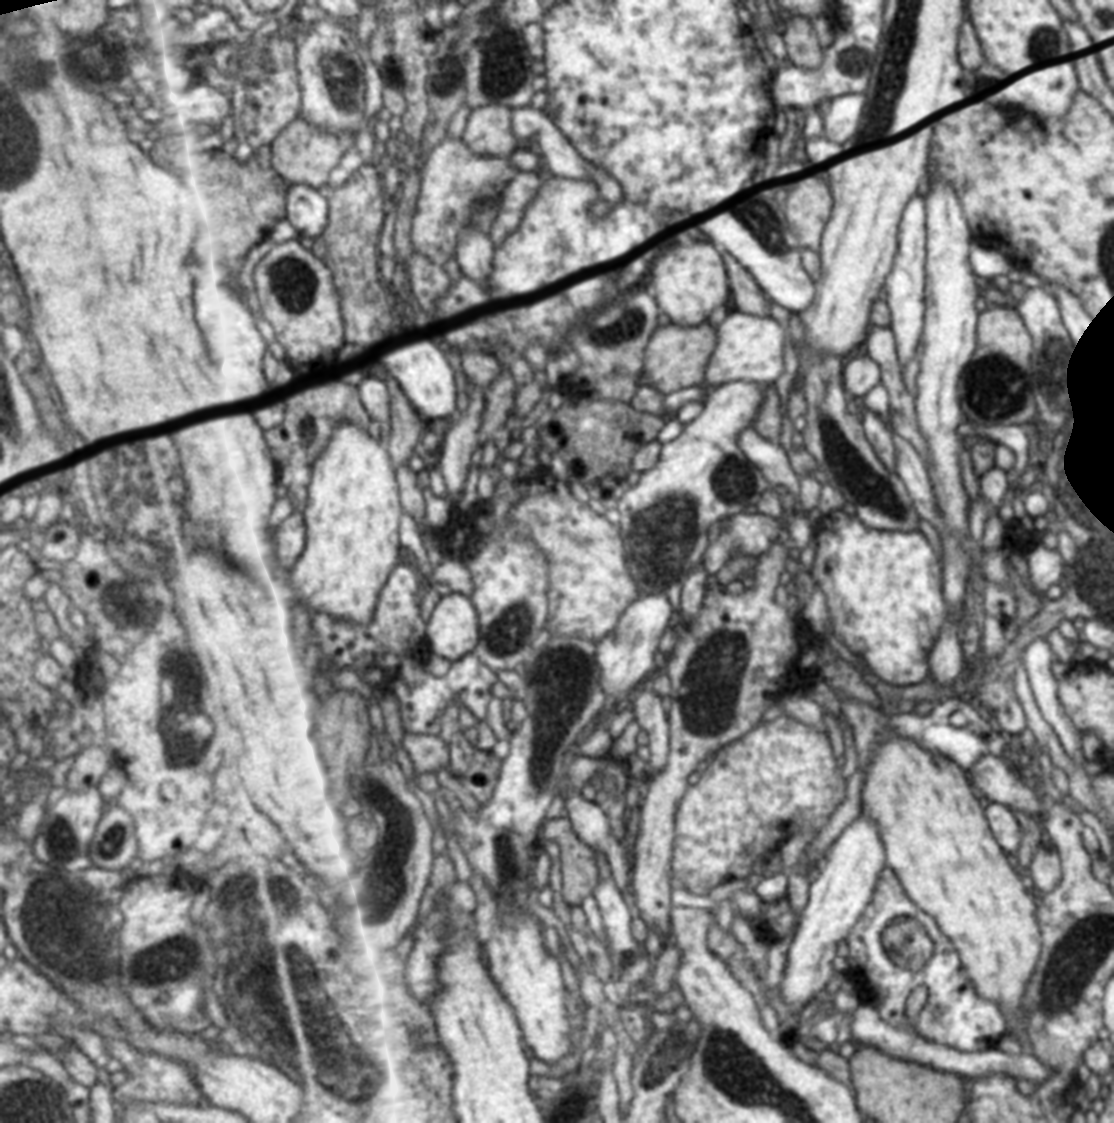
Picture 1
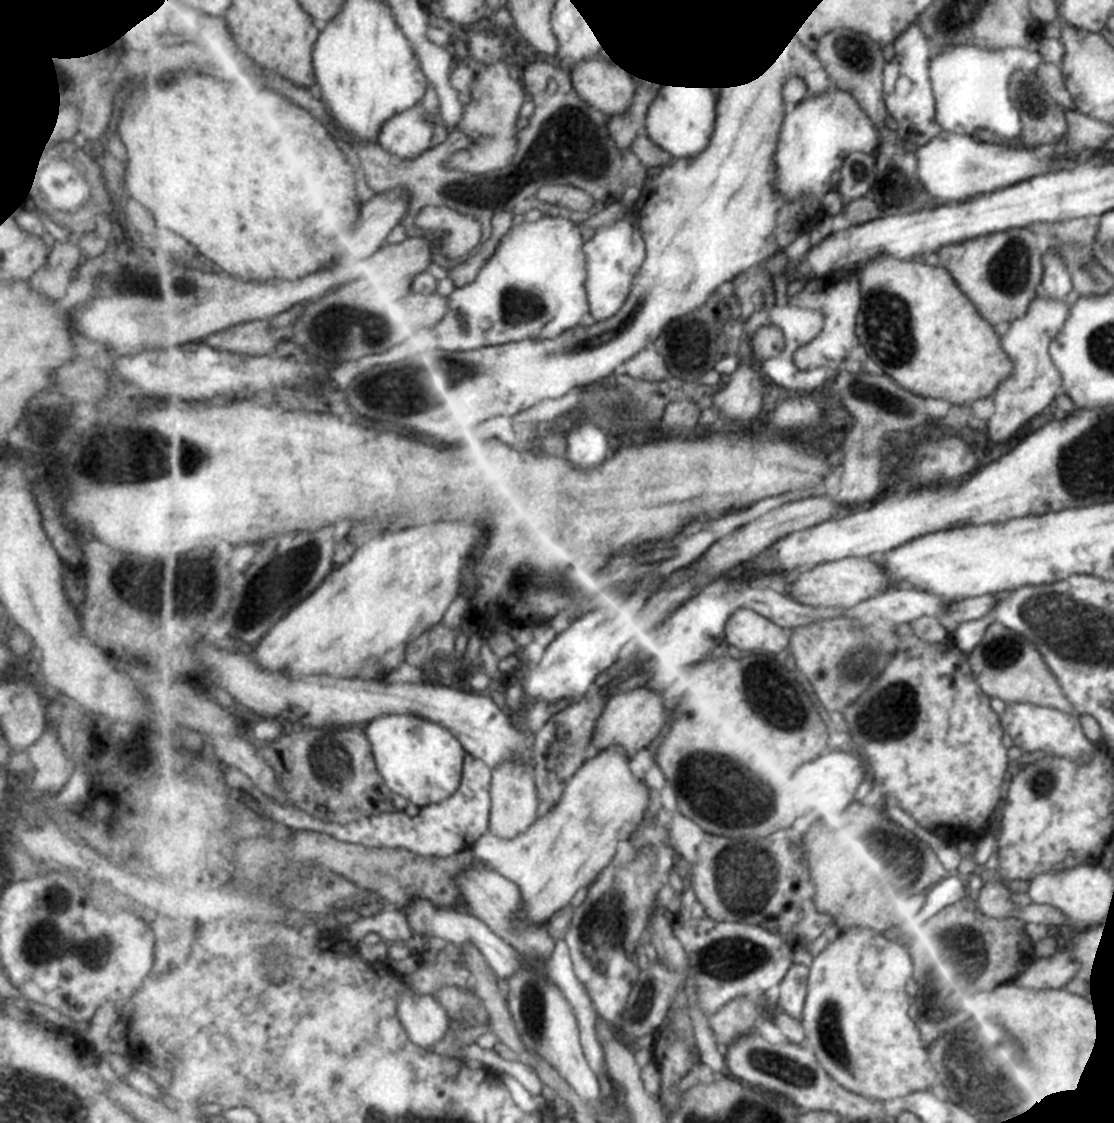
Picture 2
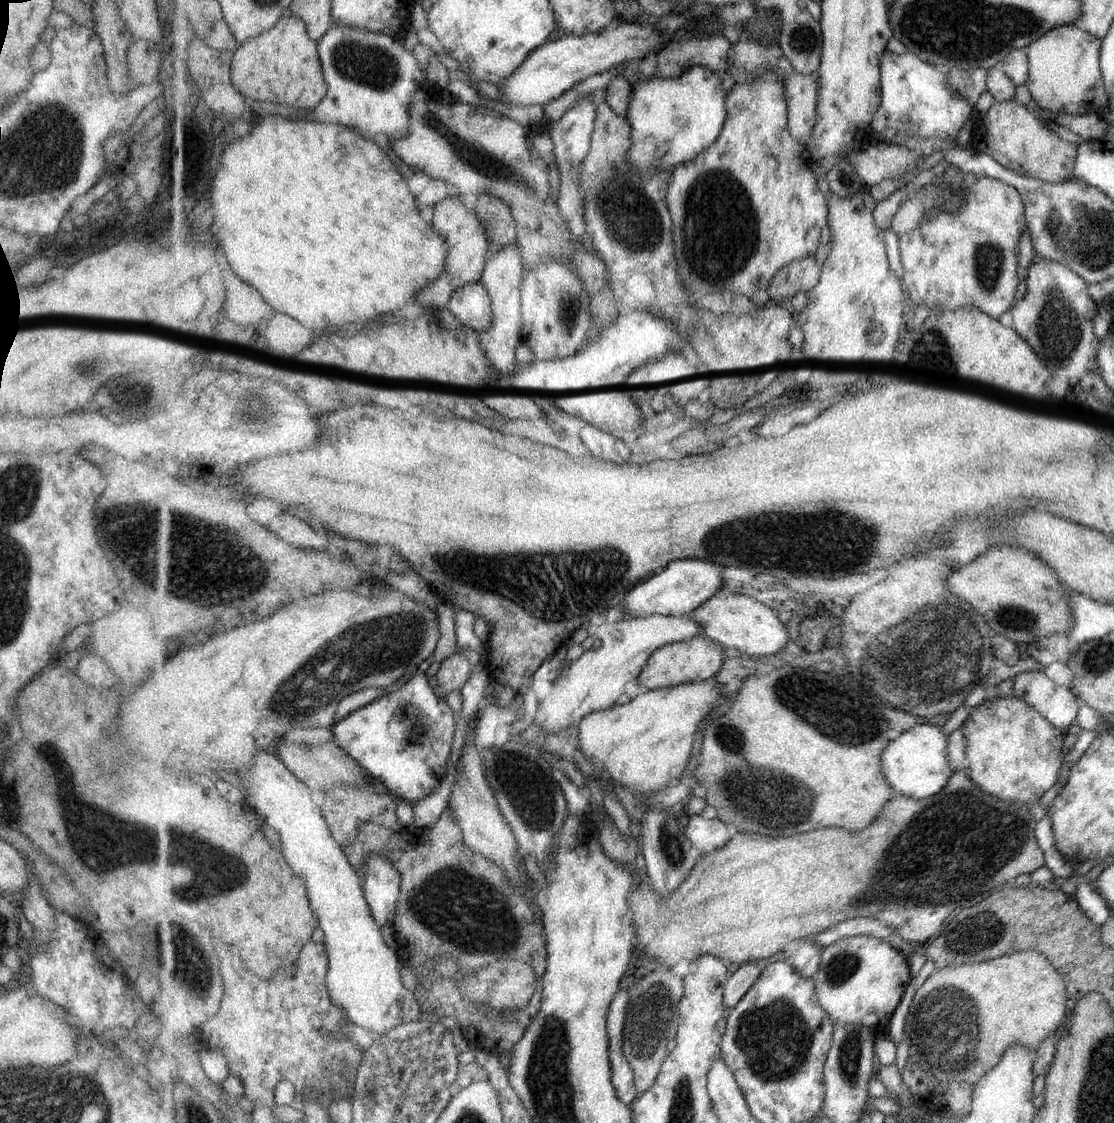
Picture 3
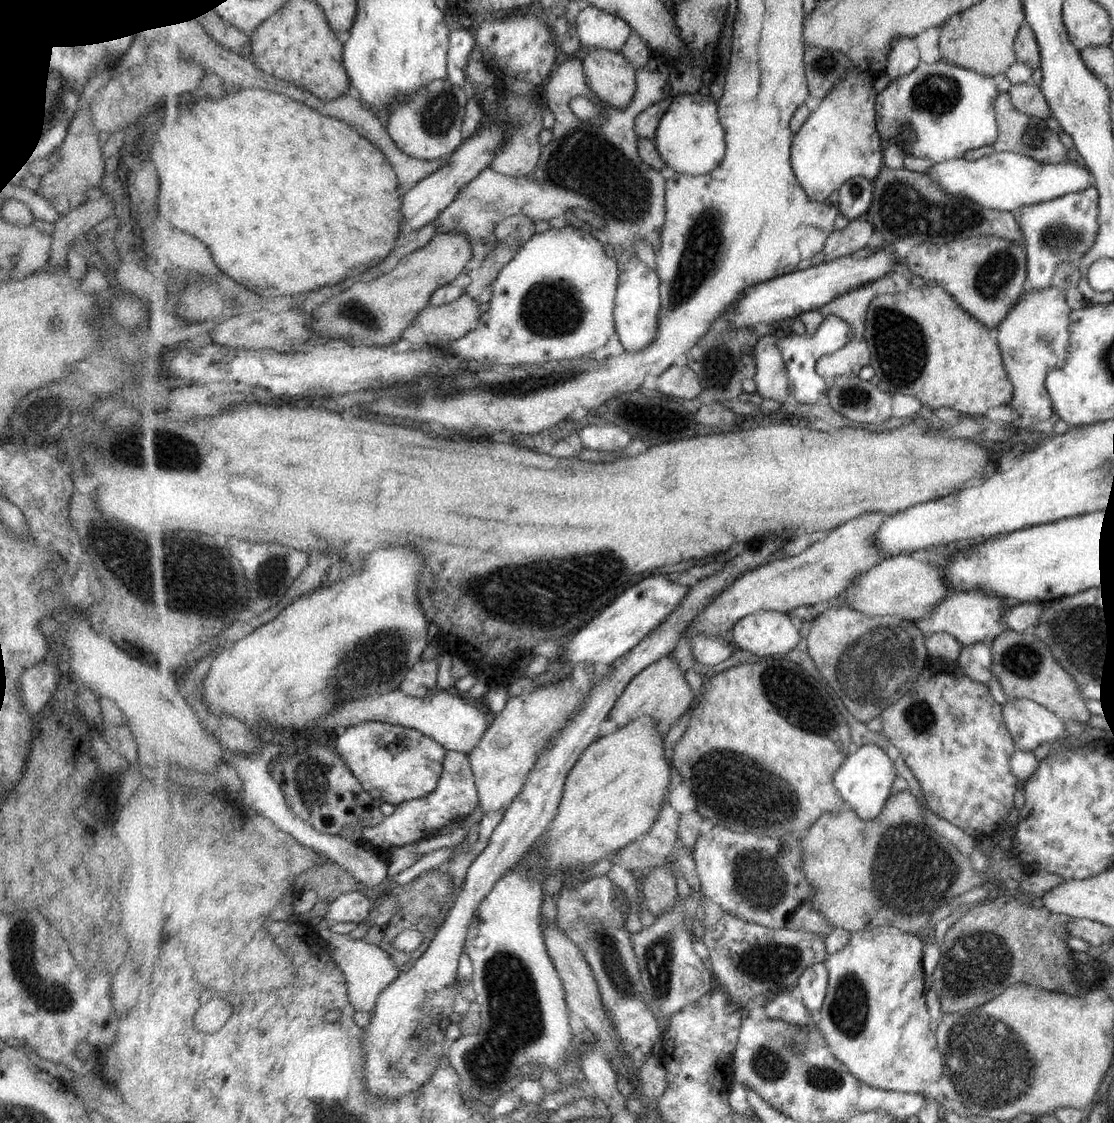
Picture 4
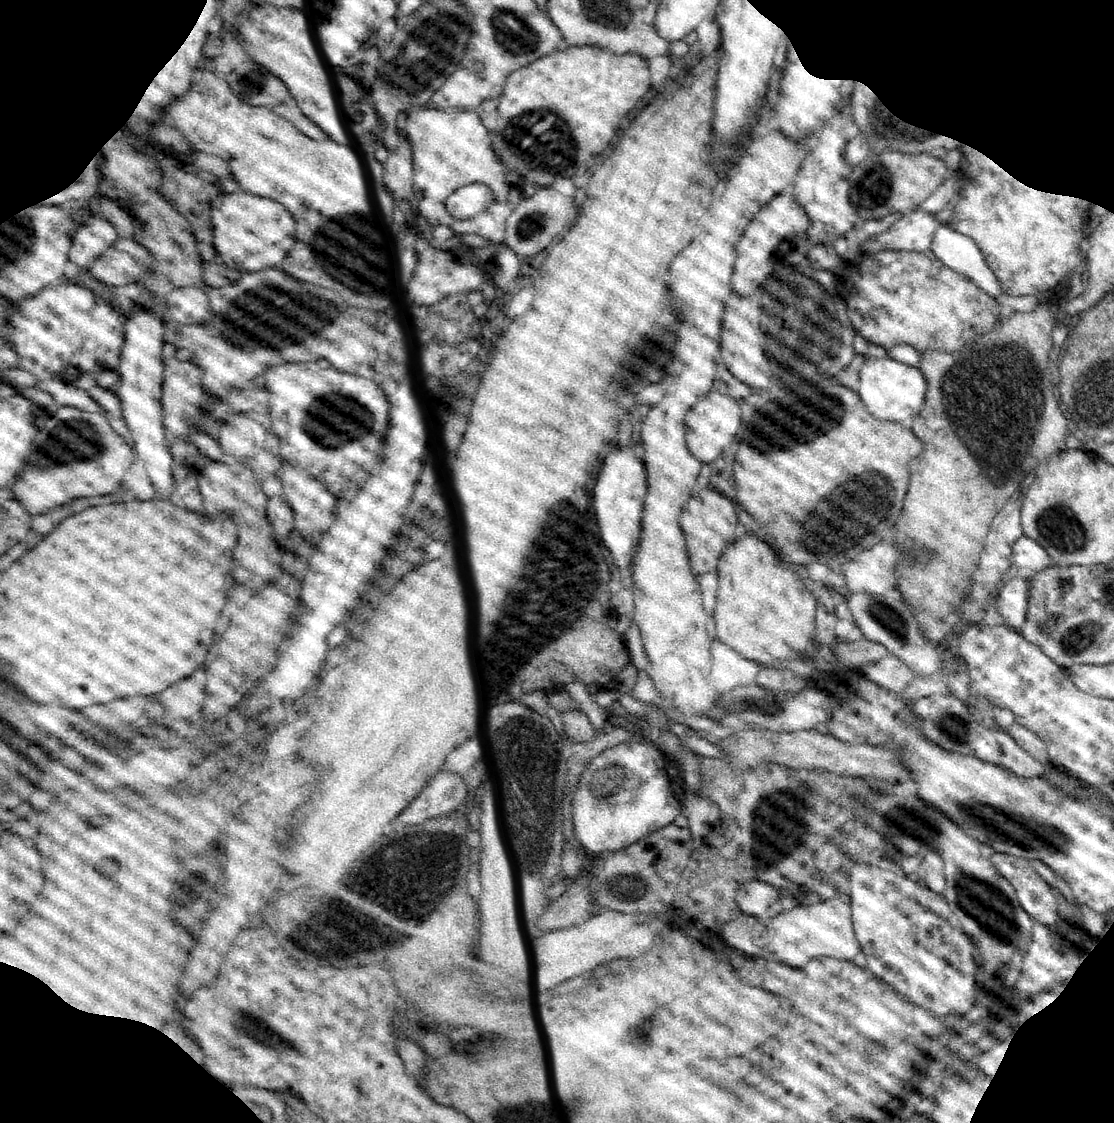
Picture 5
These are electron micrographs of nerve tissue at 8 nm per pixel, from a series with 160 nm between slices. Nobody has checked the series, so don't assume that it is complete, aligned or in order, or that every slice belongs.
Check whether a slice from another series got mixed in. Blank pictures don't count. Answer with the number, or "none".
1

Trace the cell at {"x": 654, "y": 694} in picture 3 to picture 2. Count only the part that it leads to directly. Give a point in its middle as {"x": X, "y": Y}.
{"x": 567, "y": 848}

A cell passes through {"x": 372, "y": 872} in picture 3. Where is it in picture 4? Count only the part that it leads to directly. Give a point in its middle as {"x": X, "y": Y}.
{"x": 352, "y": 907}

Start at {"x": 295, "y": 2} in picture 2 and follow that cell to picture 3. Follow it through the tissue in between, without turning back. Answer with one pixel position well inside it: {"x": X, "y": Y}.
{"x": 285, "y": 65}

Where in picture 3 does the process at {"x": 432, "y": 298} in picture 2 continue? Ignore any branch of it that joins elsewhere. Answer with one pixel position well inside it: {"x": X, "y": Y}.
{"x": 504, "y": 280}

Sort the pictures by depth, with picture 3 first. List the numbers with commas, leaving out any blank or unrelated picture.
3, 5, 4, 2

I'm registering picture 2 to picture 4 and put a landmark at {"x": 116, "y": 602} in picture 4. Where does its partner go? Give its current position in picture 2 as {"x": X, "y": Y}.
{"x": 122, "y": 620}

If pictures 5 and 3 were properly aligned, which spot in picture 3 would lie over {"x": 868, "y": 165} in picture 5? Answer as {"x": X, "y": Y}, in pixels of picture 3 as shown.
{"x": 1104, "y": 643}

